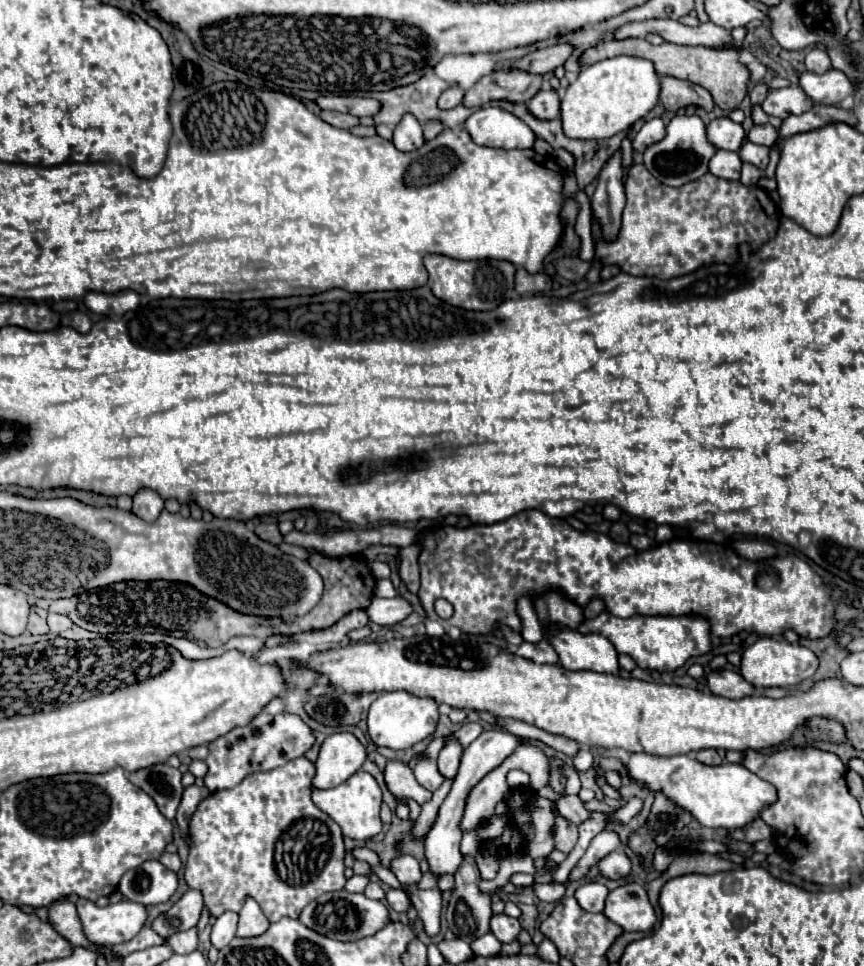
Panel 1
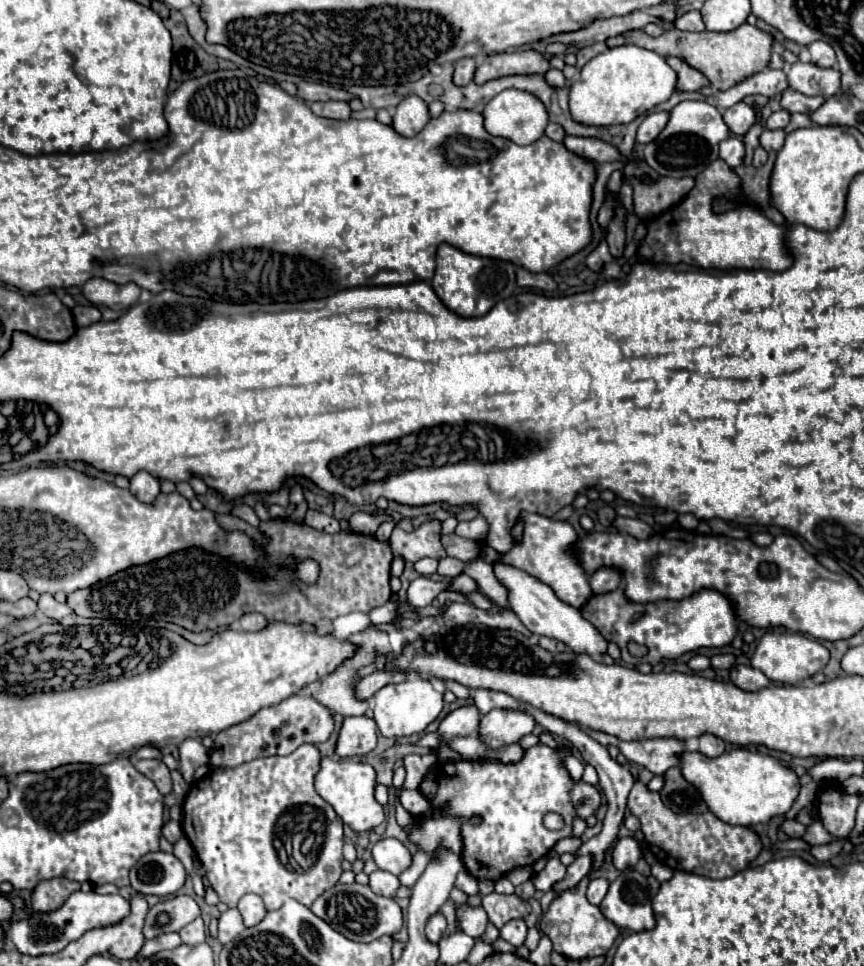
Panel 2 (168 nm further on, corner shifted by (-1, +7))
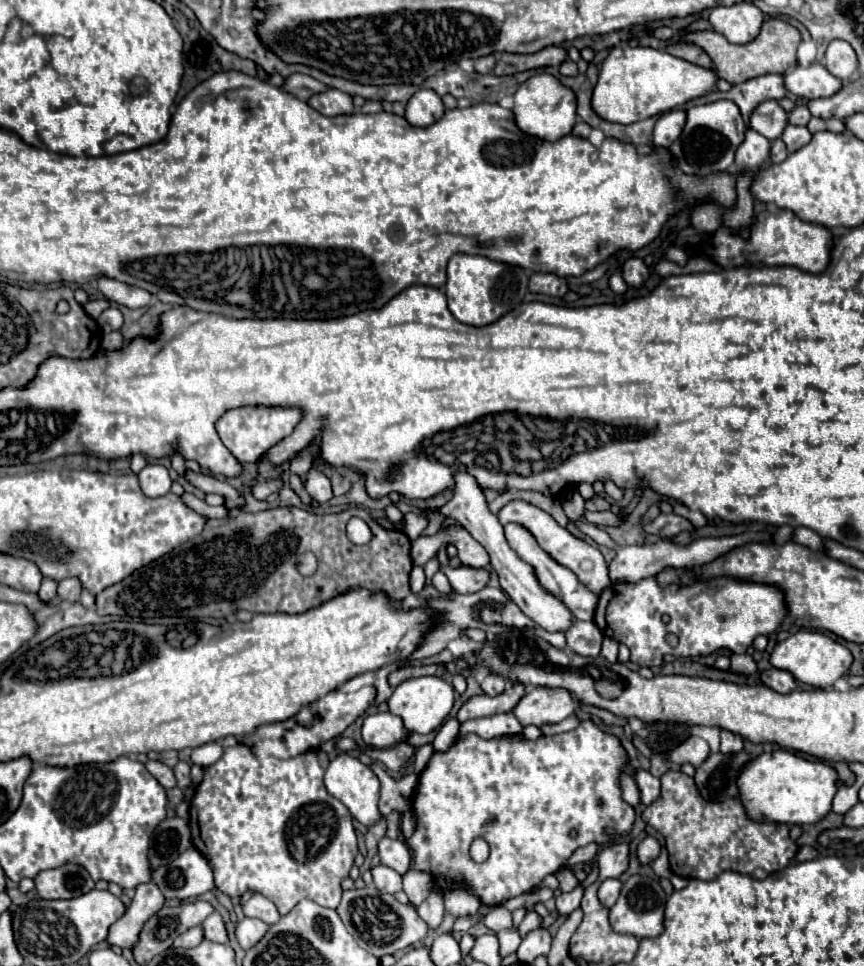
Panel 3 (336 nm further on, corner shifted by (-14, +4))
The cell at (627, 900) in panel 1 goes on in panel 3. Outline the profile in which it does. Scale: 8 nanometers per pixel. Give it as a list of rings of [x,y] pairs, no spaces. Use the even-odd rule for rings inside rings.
[[[631,876],[623,888],[615,906],[609,910],[609,922],[615,932],[633,934],[637,938],[655,938],[663,932],[663,912],[665,912],[665,892],[655,878],[649,876]]]

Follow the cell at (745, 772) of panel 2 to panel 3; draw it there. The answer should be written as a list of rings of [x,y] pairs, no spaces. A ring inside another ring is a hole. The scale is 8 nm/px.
[[[775,750],[759,754],[741,768],[737,790],[745,814],[753,822],[813,824],[831,810],[831,800],[837,792],[835,782],[837,774],[831,766],[819,760],[805,760],[787,750]]]

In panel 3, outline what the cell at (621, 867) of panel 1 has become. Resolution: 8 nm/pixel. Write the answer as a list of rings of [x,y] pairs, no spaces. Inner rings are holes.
[[[647,836],[639,846],[637,846],[637,858],[639,858],[639,864],[649,864],[653,862],[657,856],[659,856],[659,842],[651,836]]]

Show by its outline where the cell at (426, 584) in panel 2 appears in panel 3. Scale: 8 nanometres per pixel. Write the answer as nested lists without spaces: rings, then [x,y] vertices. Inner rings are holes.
[[[441,565],[440,570],[449,578],[451,588],[457,594],[475,594],[481,588],[485,588],[489,574],[485,570],[477,570],[477,568],[451,568],[449,565]]]

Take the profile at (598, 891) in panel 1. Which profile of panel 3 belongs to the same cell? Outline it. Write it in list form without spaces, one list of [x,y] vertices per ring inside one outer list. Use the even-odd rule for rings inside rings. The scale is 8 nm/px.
[[[603,880],[603,884],[599,886],[599,900],[603,906],[611,908],[621,892],[621,880]]]

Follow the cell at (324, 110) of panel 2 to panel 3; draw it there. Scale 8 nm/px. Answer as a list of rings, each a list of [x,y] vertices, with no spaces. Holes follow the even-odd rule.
[[[329,88],[327,94],[315,94],[315,98],[309,100],[309,106],[313,106],[323,116],[341,116],[355,112],[353,98],[335,88]]]

